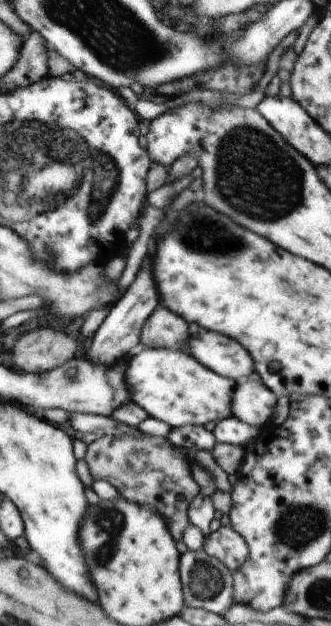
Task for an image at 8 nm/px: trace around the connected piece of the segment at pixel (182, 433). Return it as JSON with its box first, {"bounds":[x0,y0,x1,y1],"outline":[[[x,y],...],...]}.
{"bounds":[167,425,217,454],"outline":[[[200,425],[171,427],[167,437],[172,441],[172,444],[186,448],[192,454],[197,450],[208,450],[210,452],[210,450],[214,450],[217,443],[213,431],[208,431]]]}

